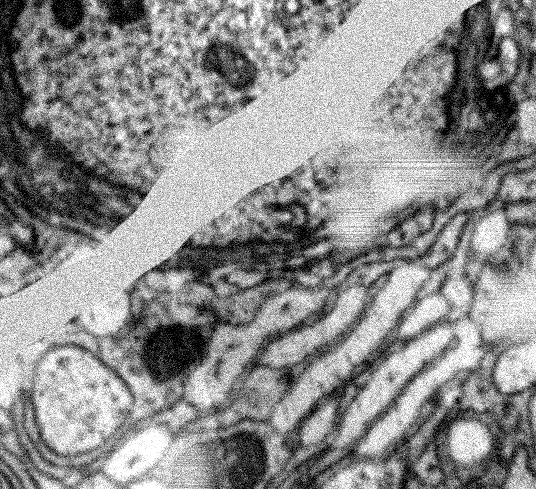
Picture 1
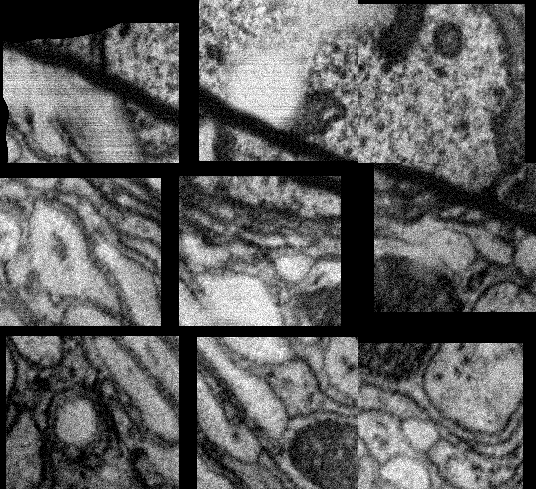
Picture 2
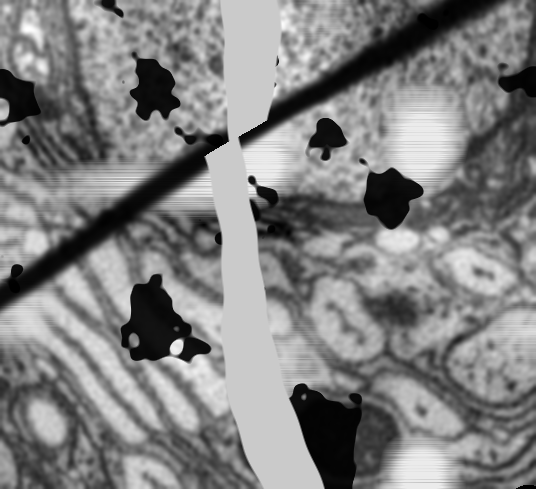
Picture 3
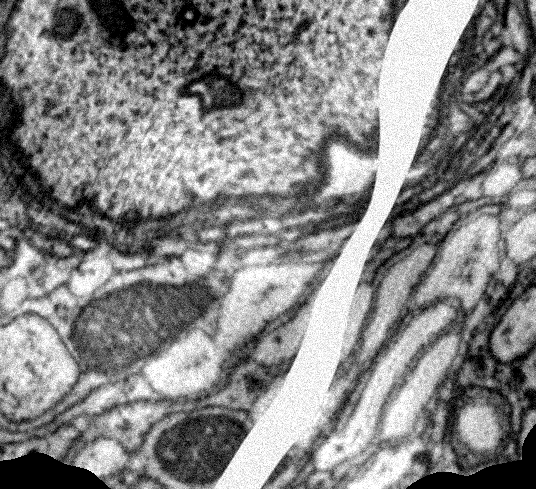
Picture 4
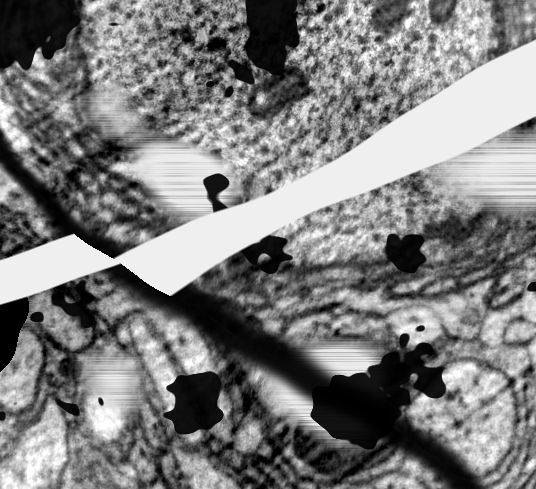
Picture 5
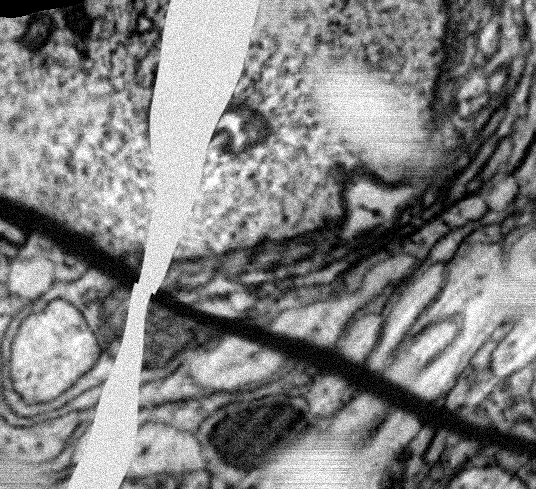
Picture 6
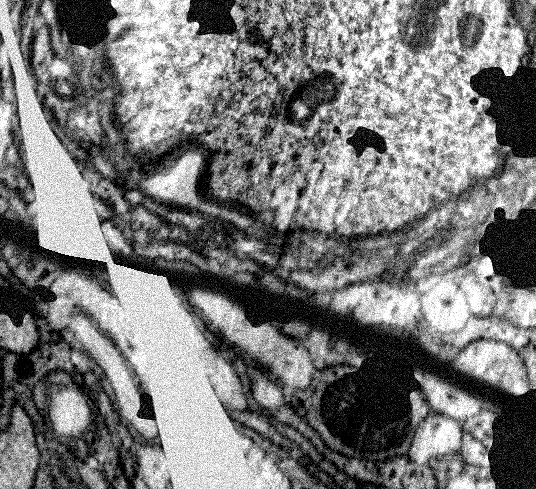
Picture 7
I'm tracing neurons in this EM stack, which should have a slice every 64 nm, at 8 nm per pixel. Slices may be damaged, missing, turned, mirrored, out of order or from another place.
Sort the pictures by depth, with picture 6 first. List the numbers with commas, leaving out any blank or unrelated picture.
6, 4, 2, 5, 7, 1, 3

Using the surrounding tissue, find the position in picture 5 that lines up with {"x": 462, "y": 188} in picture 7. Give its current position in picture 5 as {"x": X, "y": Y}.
{"x": 439, "y": 224}

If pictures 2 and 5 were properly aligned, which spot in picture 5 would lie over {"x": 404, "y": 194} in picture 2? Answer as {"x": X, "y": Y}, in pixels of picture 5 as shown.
{"x": 362, "y": 269}

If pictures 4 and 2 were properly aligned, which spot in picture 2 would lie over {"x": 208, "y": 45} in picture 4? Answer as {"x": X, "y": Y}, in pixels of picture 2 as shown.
{"x": 336, "y": 62}

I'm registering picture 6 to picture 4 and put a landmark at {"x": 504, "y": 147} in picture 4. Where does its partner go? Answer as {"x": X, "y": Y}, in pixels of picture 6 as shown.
{"x": 503, "y": 164}

